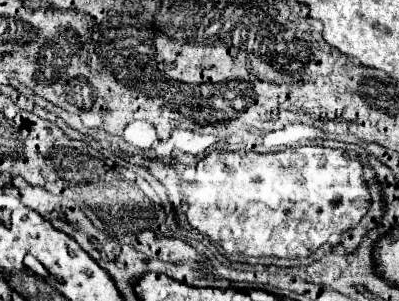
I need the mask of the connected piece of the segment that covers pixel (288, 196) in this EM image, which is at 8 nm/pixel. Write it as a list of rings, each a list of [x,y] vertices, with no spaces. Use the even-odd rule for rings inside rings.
[[[303,146],[267,154],[213,150],[197,162],[195,180],[187,194],[185,216],[195,230],[221,244],[227,254],[307,258],[329,242],[329,236],[351,230],[369,212],[371,196],[369,184],[363,180],[363,170],[365,166],[355,152],[341,152],[339,148]]]

